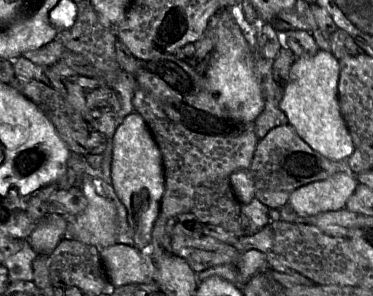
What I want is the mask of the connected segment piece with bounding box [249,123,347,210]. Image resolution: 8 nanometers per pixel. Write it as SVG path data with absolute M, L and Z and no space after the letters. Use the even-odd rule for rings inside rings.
M288 123L271 129L258 141L249 170L254 181L255 198L270 210L276 210L288 203L296 189L347 171L347 160L332 161L324 157L313 150Z

